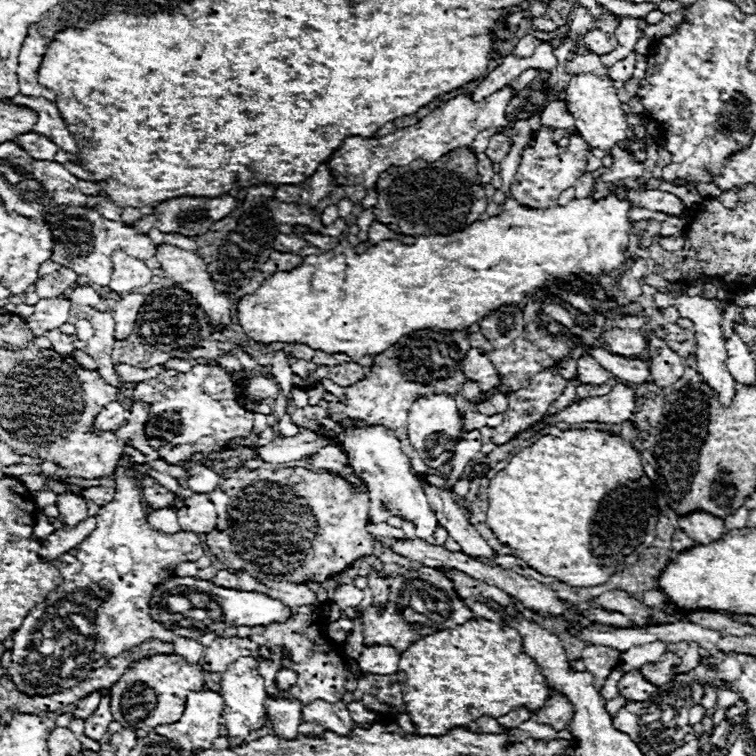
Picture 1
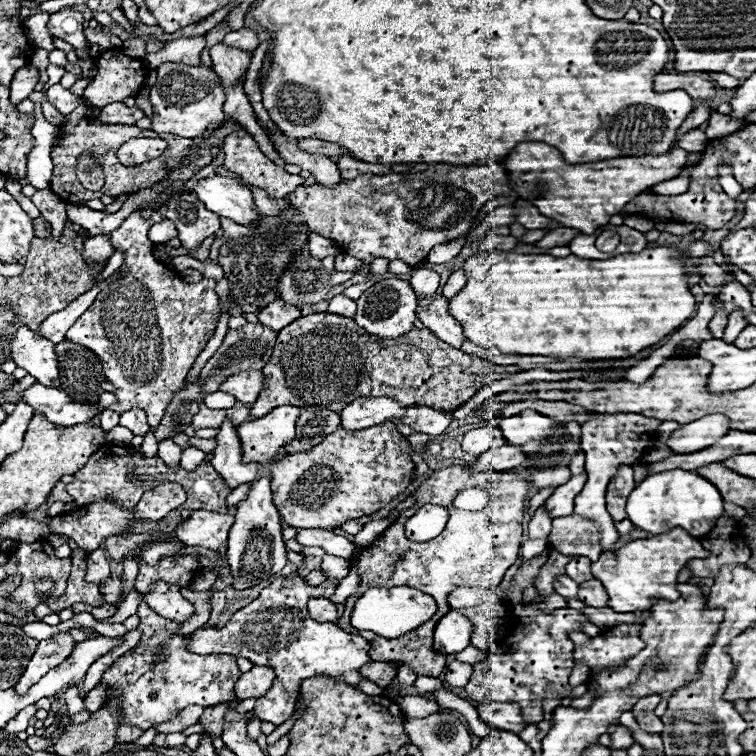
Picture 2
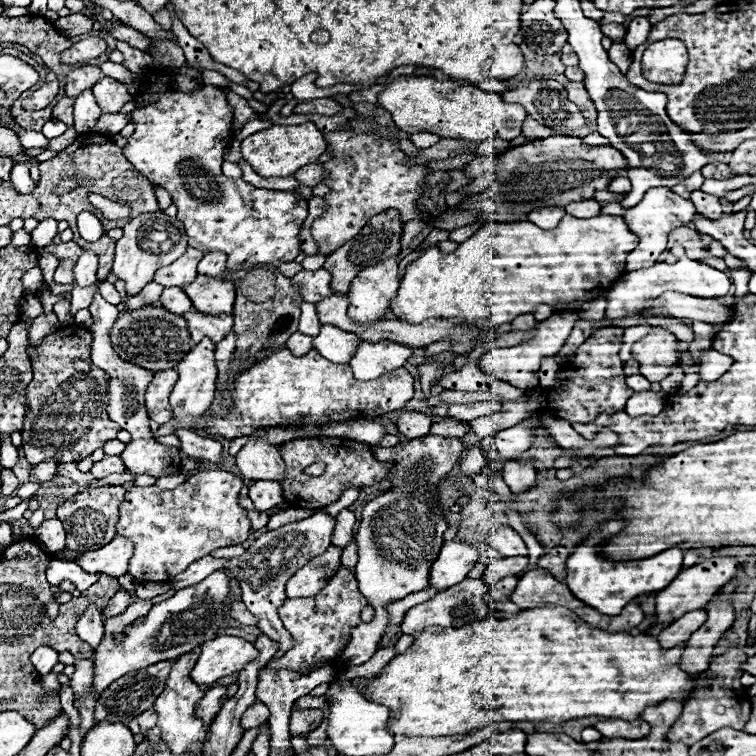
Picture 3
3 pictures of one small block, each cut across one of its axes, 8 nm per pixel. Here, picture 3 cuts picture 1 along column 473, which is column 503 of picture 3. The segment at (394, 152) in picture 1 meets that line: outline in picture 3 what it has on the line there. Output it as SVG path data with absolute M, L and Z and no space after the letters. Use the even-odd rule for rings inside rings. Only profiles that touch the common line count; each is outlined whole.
M400 76L378 96L382 108L392 114L394 124L408 132L430 132L440 138L462 138L468 142L484 142L492 136L500 136L504 142L512 142L520 136L526 112L518 104L508 104L494 92L482 92L476 86L462 86L452 80Z

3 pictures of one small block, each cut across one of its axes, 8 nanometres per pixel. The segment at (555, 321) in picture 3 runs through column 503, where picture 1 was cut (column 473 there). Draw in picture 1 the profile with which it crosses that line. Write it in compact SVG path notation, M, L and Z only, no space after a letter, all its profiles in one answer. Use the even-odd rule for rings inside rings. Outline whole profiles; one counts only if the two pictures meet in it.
M470 348L462 360L462 370L468 380L480 384L480 390L494 390L500 386L500 376L486 352L480 348Z

